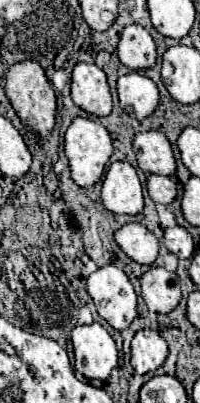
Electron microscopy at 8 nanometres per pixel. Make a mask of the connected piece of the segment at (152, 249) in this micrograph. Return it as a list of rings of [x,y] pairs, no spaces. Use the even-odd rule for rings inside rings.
[[[141,223],[123,225],[115,233],[117,245],[139,265],[151,265],[157,259],[159,241],[157,237]]]

